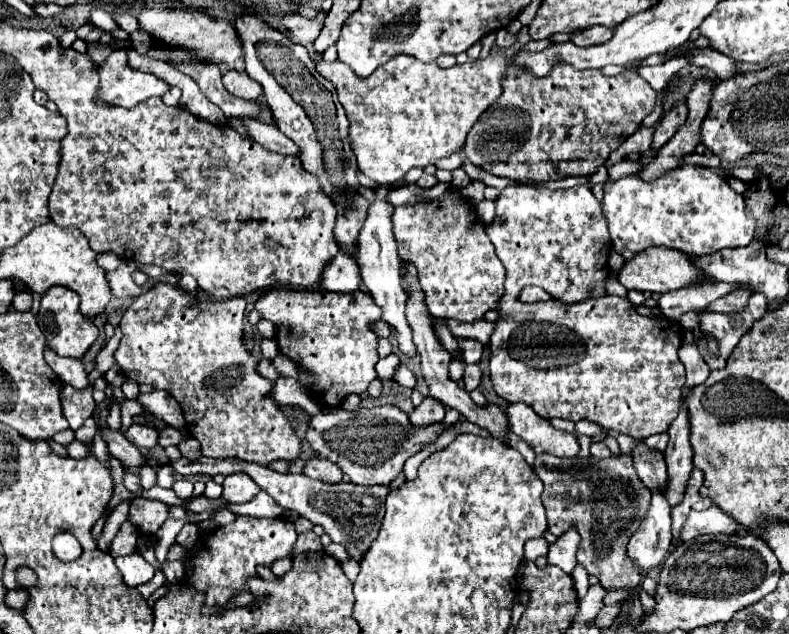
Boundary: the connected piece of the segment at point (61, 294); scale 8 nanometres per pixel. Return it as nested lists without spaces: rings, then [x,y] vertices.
[[[64,286],[48,288],[40,300],[40,310],[36,314],[38,324],[40,324],[42,332],[46,334],[46,344],[60,356],[82,358],[84,352],[98,338],[98,328],[92,324],[90,318],[82,316],[78,306],[80,306],[80,296],[76,292],[64,288]]]

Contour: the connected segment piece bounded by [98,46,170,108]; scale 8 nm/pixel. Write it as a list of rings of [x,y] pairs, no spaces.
[[[130,46],[114,48],[100,64],[100,94],[104,104],[134,108],[152,96],[164,96],[170,84],[150,72],[136,70],[128,64]]]

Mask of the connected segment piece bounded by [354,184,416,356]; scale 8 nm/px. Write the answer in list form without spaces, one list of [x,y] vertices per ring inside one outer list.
[[[380,184],[376,188],[372,188],[374,198],[370,202],[368,208],[368,218],[364,222],[364,230],[358,236],[356,242],[356,250],[354,250],[354,258],[358,262],[358,268],[362,272],[362,282],[364,288],[372,294],[374,302],[384,310],[382,320],[386,320],[388,324],[392,324],[398,332],[398,348],[402,354],[406,356],[414,356],[416,354],[416,346],[412,344],[412,332],[408,328],[406,316],[404,316],[404,304],[406,304],[406,296],[400,284],[400,270],[402,270],[402,258],[398,256],[398,242],[392,230],[392,216],[394,216],[394,204],[390,204],[388,196],[390,196],[390,186],[388,184]]]

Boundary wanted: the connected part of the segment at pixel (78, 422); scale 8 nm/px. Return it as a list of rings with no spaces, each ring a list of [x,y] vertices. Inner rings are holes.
[[[88,374],[88,380],[90,380],[90,386],[82,388],[82,390],[78,390],[70,384],[64,384],[64,388],[62,388],[62,410],[64,410],[64,416],[72,430],[78,430],[84,424],[84,420],[92,416],[92,412],[96,408],[96,402],[92,398],[96,378],[92,378]]]

